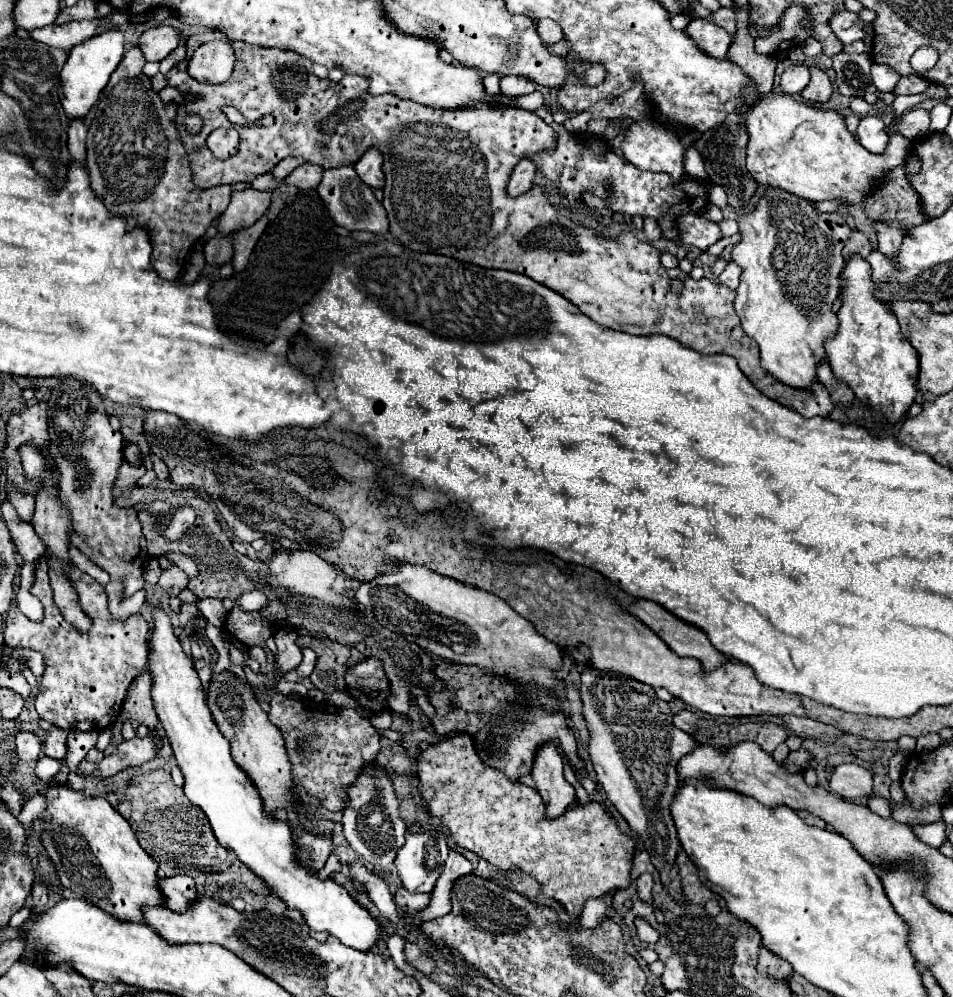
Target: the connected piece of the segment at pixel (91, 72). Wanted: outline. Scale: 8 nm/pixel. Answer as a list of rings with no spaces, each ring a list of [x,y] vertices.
[[[114,28],[108,30],[106,34],[100,34],[100,36],[94,36],[92,40],[86,40],[80,46],[74,46],[70,50],[70,56],[60,72],[62,94],[64,94],[62,108],[70,120],[82,118],[90,112],[90,108],[96,104],[100,92],[108,84],[110,74],[120,64],[122,54],[124,54],[124,34],[120,30],[114,30]]]

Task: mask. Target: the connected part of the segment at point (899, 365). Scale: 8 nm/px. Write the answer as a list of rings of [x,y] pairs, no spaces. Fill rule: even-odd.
[[[852,256],[840,274],[840,280],[844,284],[840,294],[844,306],[838,312],[838,332],[826,342],[828,364],[836,380],[848,384],[854,396],[874,410],[874,422],[886,420],[896,424],[916,398],[918,352],[902,336],[892,312],[874,298],[870,264],[864,258]]]

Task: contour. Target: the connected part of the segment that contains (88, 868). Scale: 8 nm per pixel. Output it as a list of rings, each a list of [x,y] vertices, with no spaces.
[[[52,782],[40,792],[46,796],[46,810],[40,814],[40,820],[44,822],[40,842],[46,850],[46,856],[52,860],[64,888],[72,890],[78,898],[86,898],[104,912],[128,922],[142,922],[142,906],[164,906],[164,896],[156,886],[156,860],[148,856],[148,852],[138,844],[130,824],[110,806],[108,800],[92,798],[82,790],[72,790],[68,784]]]

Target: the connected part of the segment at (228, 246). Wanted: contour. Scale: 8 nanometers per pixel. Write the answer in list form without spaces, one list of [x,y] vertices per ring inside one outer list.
[[[214,236],[204,246],[204,258],[210,266],[224,266],[232,260],[232,238],[230,236]]]

